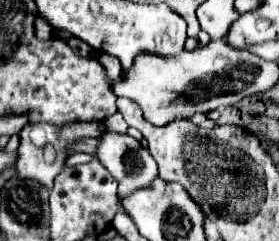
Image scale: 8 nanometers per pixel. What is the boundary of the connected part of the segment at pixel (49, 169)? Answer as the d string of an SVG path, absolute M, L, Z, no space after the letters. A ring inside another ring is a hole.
M76 122L76 124L68 124L62 128L56 128L52 124L26 124L22 128L22 142L18 148L18 164L16 170L20 176L36 180L38 184L46 186L48 190L52 190L52 182L56 178L56 174L60 174L60 170L66 168L66 160L68 160L68 146L76 144L82 138L88 136L98 136L100 132L104 132L104 124L102 122Z

